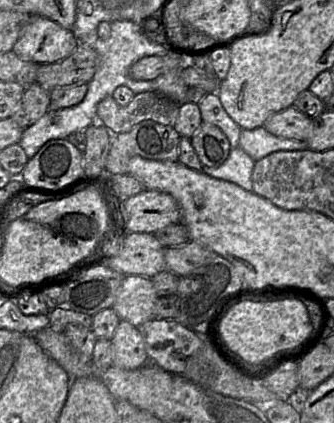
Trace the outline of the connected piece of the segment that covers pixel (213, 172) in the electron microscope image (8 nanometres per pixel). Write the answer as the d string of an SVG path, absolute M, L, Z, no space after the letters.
M240 146L231 149L226 161L217 168L202 167L201 172L238 185L246 191L253 191L252 173L255 161Z

